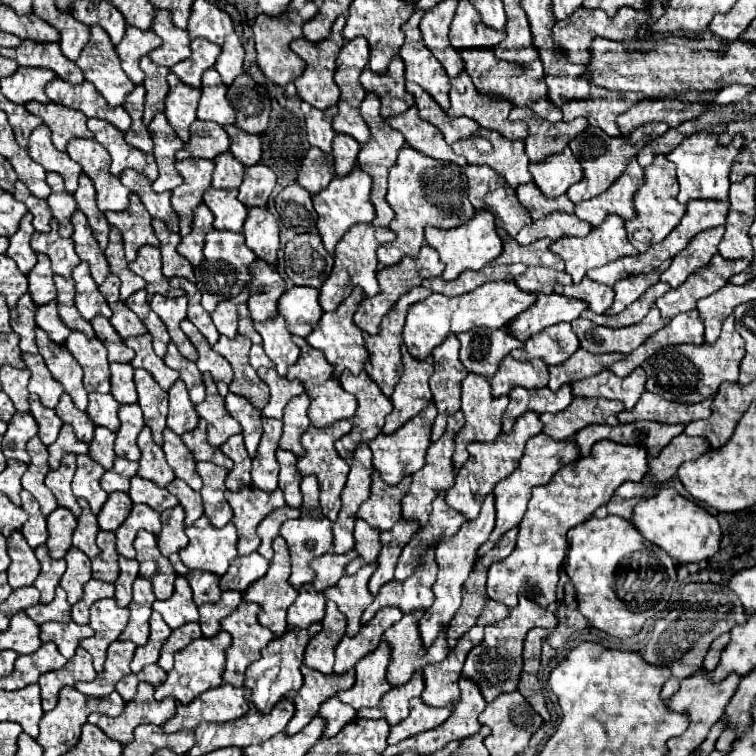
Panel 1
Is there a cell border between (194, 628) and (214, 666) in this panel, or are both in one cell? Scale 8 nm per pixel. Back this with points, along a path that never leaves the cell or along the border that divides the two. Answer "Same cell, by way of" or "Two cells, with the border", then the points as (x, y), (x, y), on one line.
Two cells, with the border (167, 672), (170, 672), (173, 669), (174, 655), (178, 651), (185, 649), (192, 641), (195, 641), (196, 639), (199, 639), (203, 636)

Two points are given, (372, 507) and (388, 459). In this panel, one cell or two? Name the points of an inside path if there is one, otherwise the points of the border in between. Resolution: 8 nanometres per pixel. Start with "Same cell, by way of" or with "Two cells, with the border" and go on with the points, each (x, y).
Two cells, with the border (373, 470), (378, 471), (380, 477), (388, 485), (397, 485), (404, 477), (411, 476)

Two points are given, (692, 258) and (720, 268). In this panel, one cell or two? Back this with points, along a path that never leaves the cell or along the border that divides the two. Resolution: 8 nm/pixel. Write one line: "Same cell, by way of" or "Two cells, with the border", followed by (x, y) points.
Two cells, with the border (671, 288), (677, 289), (681, 287), (692, 273), (705, 267), (710, 262), (710, 259), (719, 252)

